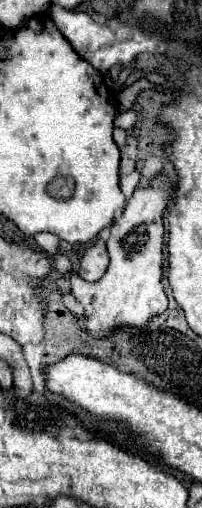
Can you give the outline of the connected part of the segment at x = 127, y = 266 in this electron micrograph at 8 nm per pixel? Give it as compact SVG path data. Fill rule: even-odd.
M156 177L150 187L138 187L128 199L124 213L112 225L112 235L106 241L110 253L110 267L100 281L84 281L72 269L71 261L62 254L53 256L54 267L62 274L68 274L72 295L84 307L86 331L102 339L118 327L142 329L150 317L160 315L168 307L168 297L162 287L162 247L164 247L164 225L162 213L170 203L170 183L164 177Z

